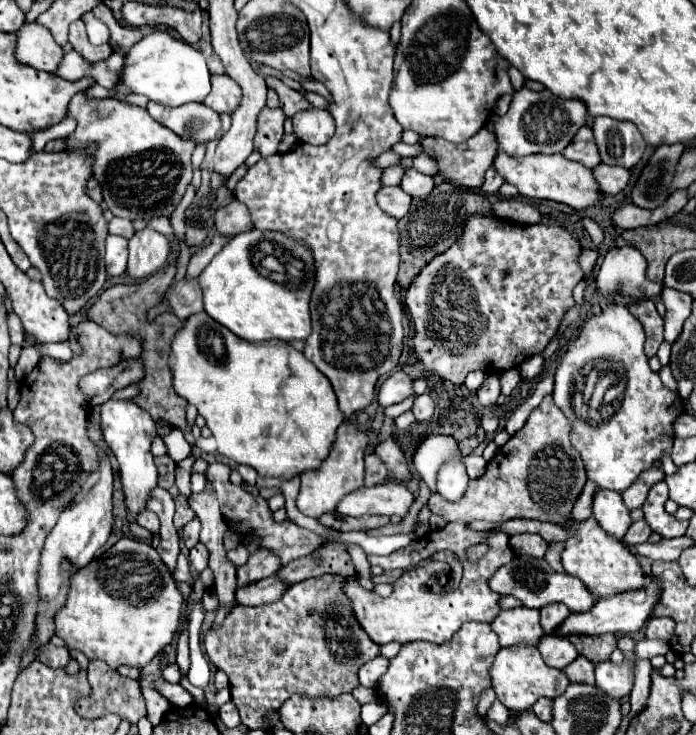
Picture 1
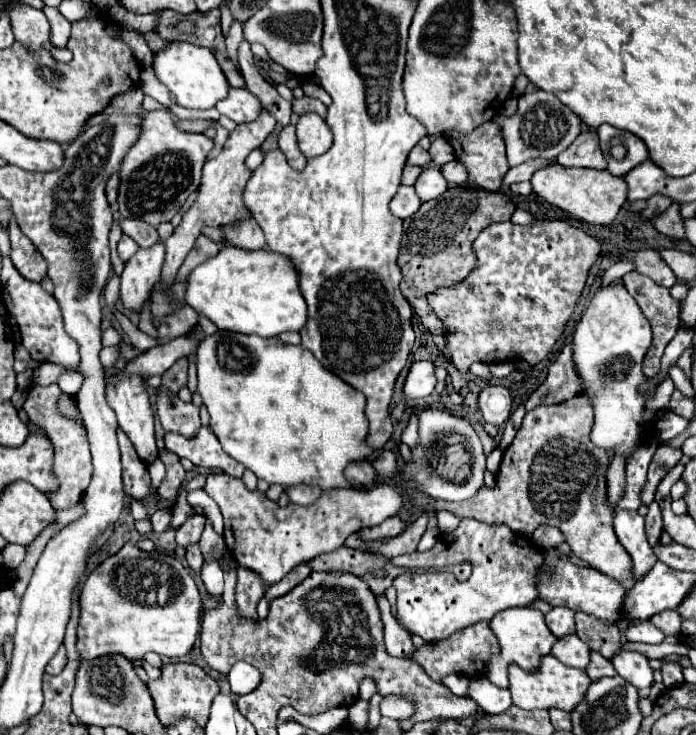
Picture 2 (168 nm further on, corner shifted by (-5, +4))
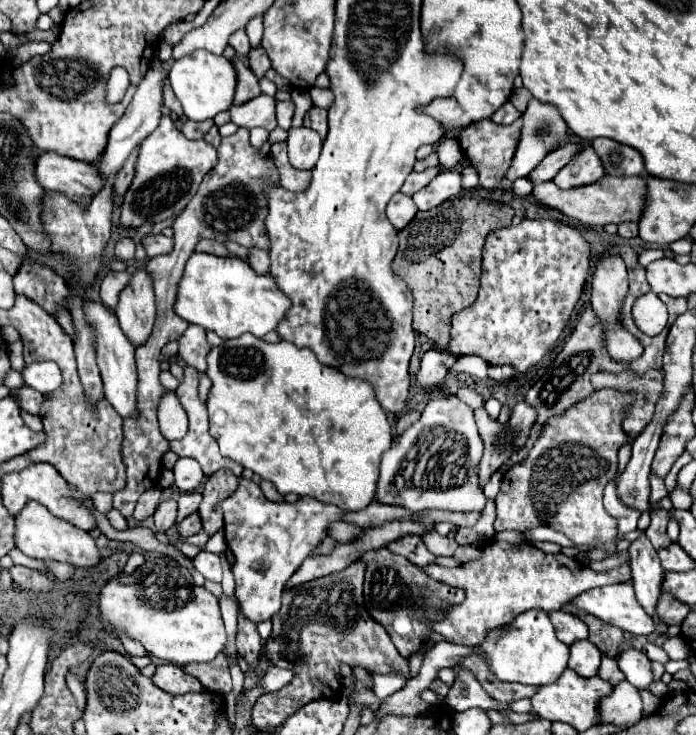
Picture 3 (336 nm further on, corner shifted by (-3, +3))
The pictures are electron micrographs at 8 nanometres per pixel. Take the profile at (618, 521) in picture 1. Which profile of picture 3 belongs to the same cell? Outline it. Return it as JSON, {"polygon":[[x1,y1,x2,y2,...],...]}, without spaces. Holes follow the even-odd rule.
{"polygon":[[641,533,627,549,629,567,631,567,631,583,635,589,635,597,645,609,647,615,655,617,655,605,659,599,659,583,663,581,663,567,659,563,657,551]]}

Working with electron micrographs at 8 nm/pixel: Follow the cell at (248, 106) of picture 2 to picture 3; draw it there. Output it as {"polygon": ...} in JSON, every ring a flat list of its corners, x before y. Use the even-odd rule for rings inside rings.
{"polygon":[[259,95,243,105,231,105,229,107,231,121,239,127,265,127,267,131,273,131,277,127,275,121,275,99,269,95]]}

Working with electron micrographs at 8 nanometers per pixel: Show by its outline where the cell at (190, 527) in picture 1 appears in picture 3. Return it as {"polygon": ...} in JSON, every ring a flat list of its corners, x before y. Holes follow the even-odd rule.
{"polygon":[[193,513,189,515,181,525,179,525,179,533,183,537,189,537,189,535,195,535,201,531,201,519,199,519,199,513]]}

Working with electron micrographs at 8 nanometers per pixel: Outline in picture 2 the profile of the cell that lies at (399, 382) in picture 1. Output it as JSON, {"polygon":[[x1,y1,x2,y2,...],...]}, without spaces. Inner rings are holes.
{"polygon":[[421,360,421,362,413,362,411,364,411,370,409,370,409,376,405,380,405,398,425,398,433,392,437,384,437,378,435,378,435,364,431,360]]}

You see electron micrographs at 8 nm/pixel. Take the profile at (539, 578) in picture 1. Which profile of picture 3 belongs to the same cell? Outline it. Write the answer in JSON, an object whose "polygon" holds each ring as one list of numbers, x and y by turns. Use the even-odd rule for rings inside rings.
{"polygon":[[615,583,607,587,597,587,577,595,571,601,577,609,583,609,605,623,611,623,633,635,649,635,653,619,637,603,631,583]]}

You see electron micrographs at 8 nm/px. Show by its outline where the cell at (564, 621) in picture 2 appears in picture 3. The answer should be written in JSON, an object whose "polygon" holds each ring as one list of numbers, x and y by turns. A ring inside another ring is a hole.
{"polygon":[[551,611,549,619,551,619,553,627,555,627,557,637,565,645,571,645,573,641,579,641,579,639,587,639,587,625,579,617,575,617,573,613]]}

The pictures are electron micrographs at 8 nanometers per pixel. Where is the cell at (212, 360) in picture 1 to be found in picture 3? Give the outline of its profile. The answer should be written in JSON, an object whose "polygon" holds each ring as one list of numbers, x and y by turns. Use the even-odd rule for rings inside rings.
{"polygon":[[245,333,245,335,237,337,237,339,227,339,219,347,211,347,211,351,207,355,207,371,205,373,211,379,211,389,209,389,209,399,207,399,209,433,219,443,219,449,221,449,223,457,227,457,231,461,237,461,245,469,251,469,253,473,257,473,261,479,271,481,281,495,295,493,299,497,313,497,313,499,319,499,323,503,335,503,337,507,343,507,347,511,359,511,359,509,367,507,373,501,381,455,389,449,389,445,393,441,393,435,389,433,387,415,381,409,381,405,377,403,377,399,375,399,373,391,371,391,371,385,367,381,345,377,341,371,335,371,333,367,327,367,327,365,319,363,315,359,313,351,299,349,289,341,267,343,267,341,263,341,263,339,259,339,259,337,251,335,251,333]]}

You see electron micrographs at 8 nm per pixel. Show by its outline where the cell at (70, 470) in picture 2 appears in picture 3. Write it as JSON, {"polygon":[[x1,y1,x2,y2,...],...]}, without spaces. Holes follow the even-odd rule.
{"polygon":[[23,385,21,389,19,389,19,399,21,399,21,409,25,409,27,413,31,413,31,415,39,415,39,411,41,411,41,403,43,403,43,395,39,393,39,391,33,391,31,387,27,387,27,385]]}

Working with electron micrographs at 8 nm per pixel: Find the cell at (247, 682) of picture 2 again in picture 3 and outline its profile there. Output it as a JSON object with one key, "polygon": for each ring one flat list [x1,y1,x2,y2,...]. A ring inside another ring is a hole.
{"polygon":[[271,667,267,673,263,673,257,681,257,685,265,691,277,691,281,687,285,687,293,677,293,671,287,671,287,669,277,669,277,667]]}

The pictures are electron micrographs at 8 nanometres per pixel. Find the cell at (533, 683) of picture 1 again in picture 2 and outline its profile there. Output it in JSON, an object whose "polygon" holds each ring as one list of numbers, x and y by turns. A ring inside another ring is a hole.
{"polygon":[[553,656,541,658,541,670,537,670,537,672,525,672,519,666,509,668,509,690,513,696,513,704,523,710,559,708,563,712,571,712,577,708,577,704,583,702,591,682,593,680,589,678,589,674,585,674,585,670,569,668]]}

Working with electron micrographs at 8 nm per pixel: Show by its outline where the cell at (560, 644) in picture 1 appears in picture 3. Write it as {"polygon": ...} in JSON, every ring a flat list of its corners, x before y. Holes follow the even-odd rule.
{"polygon":[[575,641,571,647,571,657,569,657,569,667,583,675,583,677,591,677,597,675,599,669,599,661,601,661,601,653,599,649,591,643,591,641]]}

